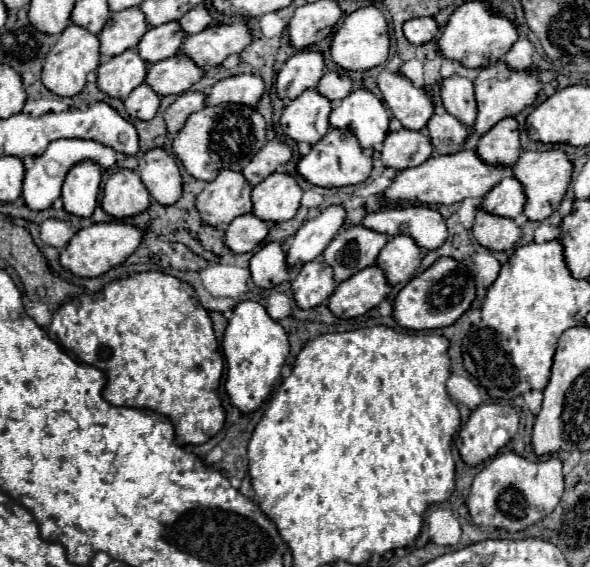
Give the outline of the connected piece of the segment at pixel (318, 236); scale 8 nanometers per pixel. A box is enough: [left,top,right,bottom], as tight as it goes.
[288,204,346,272]

